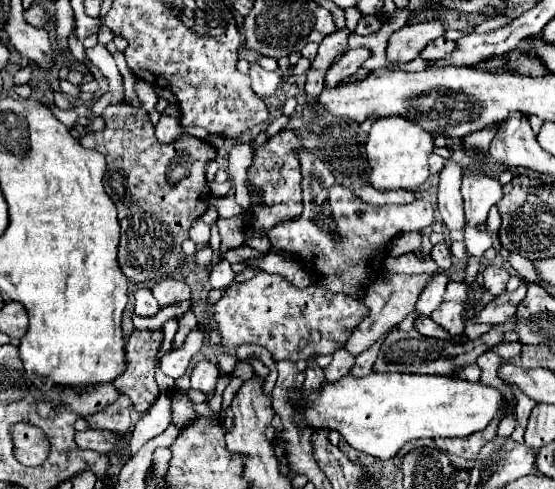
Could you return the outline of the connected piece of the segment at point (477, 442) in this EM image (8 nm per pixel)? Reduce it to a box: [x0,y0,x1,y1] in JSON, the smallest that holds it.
[434,419,500,461]

